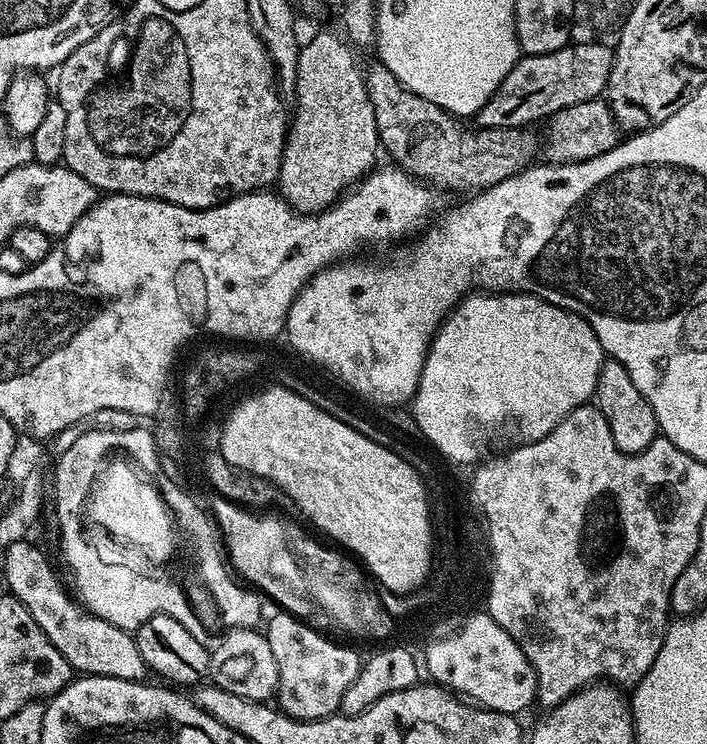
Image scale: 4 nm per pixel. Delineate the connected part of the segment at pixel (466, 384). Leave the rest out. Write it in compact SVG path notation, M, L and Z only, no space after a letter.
M476 290L449 312L432 337L410 409L416 415L421 434L446 459L471 465L481 459L484 443L494 439L503 428L517 432L524 442L546 438L566 414L595 397L601 363L600 343L581 316L571 315L565 308L554 308L532 292Z

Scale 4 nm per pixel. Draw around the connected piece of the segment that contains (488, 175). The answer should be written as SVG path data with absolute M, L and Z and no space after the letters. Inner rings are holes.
M379 60L373 61L365 69L365 82L367 93L370 97L370 104L374 108L374 120L378 126L379 140L381 147L395 159L397 165L405 172L425 182L445 190L470 190L481 191L491 188L508 177L515 176L524 171L534 161L536 154L540 152L540 140L531 133L528 128L473 128L468 130L457 117L434 106L426 99L414 94L408 88L401 86L394 74L385 68Z

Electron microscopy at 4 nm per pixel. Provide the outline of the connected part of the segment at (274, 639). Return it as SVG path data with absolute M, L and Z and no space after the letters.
M276 610L272 617L267 617L267 622L266 637L278 664L280 711L295 720L321 720L339 713L342 694L346 694L350 682L358 678L362 656L352 648L343 648L327 640L323 631L293 616L291 612Z

